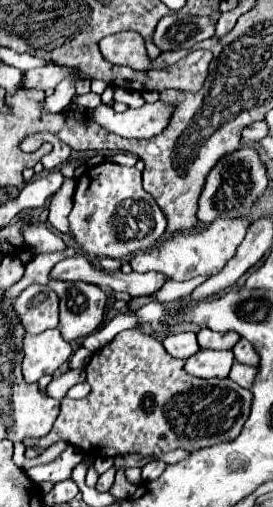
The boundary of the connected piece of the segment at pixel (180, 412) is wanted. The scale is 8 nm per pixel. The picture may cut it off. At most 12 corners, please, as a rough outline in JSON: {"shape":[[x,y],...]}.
{"shape":[[127,329],[53,429],[87,457],[237,439],[253,395]]}

